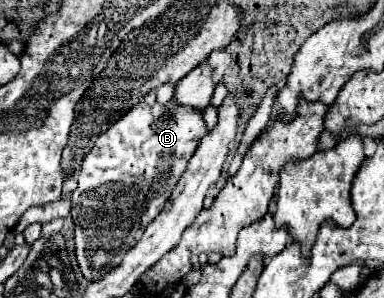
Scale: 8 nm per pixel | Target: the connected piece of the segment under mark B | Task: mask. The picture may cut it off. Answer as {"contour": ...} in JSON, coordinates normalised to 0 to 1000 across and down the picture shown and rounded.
{"contour":[[[367,339],[341,372],[331,372],[305,413],[294,413],[273,446],[253,460],[242,500],[216,527],[216,560],[201,594],[206,628],[185,648],[190,668],[185,728],[195,748],[201,876],[227,943],[263,936],[273,909],[305,896],[305,883],[315,883],[320,856],[346,829],[346,815],[367,802],[378,762],[414,721],[451,628],[477,594],[487,547],[503,527],[503,507],[513,500],[534,446],[539,446],[539,419],[518,366],[482,359],[461,339],[440,339],[430,352],[419,346],[383,352],[378,339]]]}

